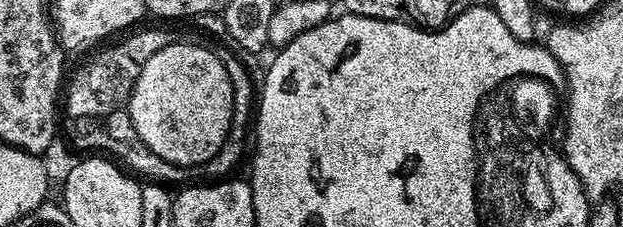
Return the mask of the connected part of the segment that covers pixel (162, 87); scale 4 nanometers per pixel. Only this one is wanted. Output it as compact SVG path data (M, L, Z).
M179 42L166 46L142 66L142 74L138 74L138 82L132 91L132 97L126 105L126 114L134 122L134 130L138 130L138 138L158 154L158 158L166 158L166 162L179 167L204 165L219 153L227 134L231 130L232 120L232 88L230 74L226 66L211 48L203 48L203 43Z

